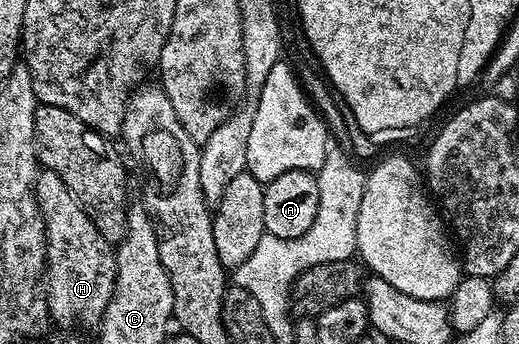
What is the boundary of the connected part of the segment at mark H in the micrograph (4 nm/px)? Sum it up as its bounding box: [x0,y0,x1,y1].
[36,170,116,328]

